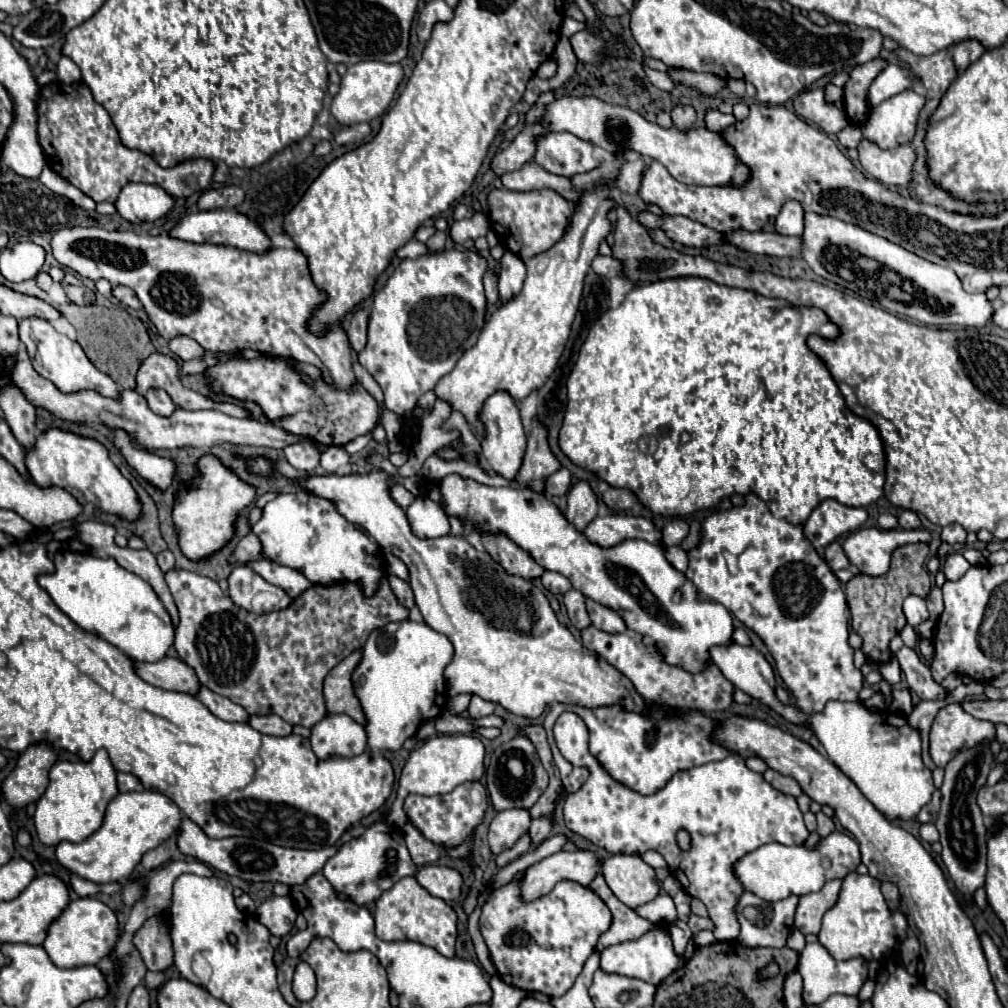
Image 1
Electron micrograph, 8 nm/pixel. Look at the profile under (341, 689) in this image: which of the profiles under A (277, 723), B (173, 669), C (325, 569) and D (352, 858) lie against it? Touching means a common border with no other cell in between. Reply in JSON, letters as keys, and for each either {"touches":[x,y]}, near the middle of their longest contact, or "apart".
{"A":"apart","B":"apart","C":"apart","D":"apart"}

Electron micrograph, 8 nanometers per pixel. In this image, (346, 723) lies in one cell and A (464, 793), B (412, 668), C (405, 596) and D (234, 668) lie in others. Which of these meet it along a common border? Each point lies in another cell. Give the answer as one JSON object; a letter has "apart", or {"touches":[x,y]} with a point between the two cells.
{"A":"apart","B":{"touches":[366,736]},"C":"apart","D":{"touches":[319,720]}}

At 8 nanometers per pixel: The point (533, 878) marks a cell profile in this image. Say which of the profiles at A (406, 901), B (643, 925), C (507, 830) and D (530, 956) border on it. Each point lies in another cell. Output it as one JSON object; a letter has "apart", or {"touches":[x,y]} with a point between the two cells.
{"A":"apart","B":{"touches":[594,878]},"C":"apart","D":{"touches":[549,890]}}

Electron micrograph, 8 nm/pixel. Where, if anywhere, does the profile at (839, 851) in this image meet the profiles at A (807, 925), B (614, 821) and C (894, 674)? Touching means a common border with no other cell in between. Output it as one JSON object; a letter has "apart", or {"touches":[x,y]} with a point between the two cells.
{"A":{"touches":[822,886]},"B":{"touches":[754,850]},"C":"apart"}

